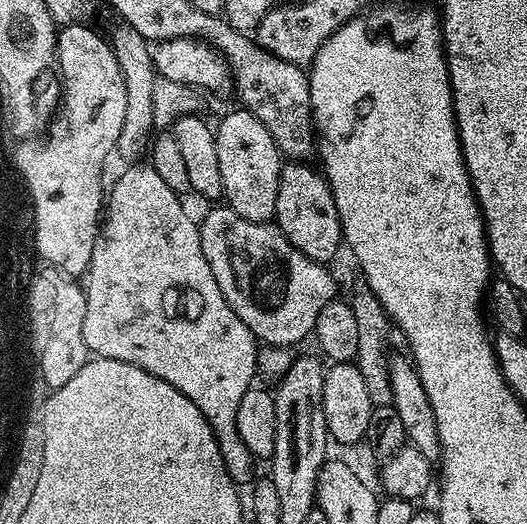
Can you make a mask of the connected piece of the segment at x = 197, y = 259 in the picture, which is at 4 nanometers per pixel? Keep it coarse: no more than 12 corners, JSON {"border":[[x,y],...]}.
{"border":[[135,162],[109,188],[82,336],[204,413],[255,478],[236,409],[259,340],[199,224]]}

